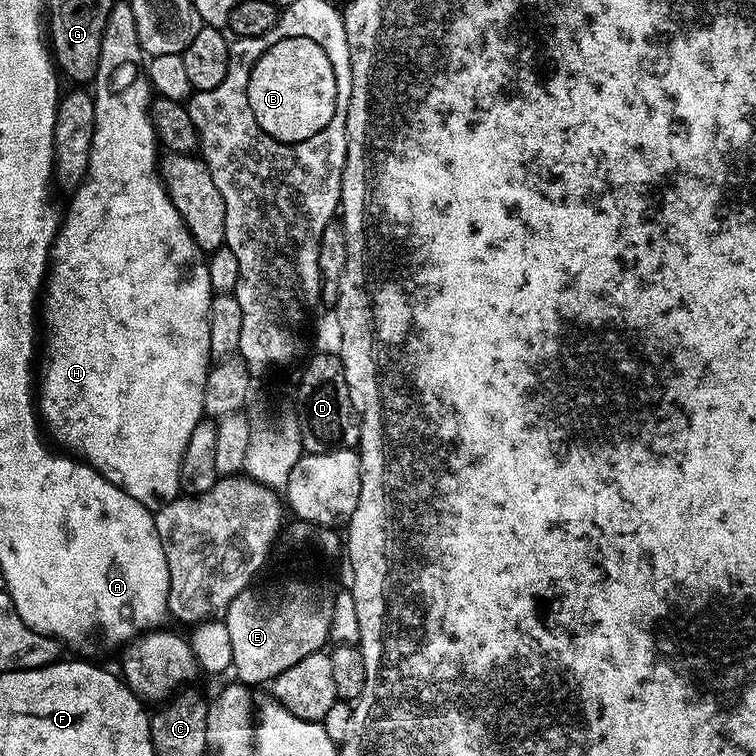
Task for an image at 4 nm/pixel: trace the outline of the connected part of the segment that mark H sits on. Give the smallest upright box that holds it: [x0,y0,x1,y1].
[38,2,214,510]

